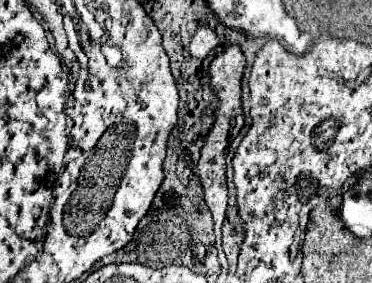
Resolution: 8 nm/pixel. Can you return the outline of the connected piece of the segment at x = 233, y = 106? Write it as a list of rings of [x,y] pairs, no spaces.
[[[228,47],[224,53],[216,55],[208,67],[208,75],[210,75],[210,87],[218,97],[218,109],[214,111],[214,125],[210,127],[204,145],[200,149],[200,159],[198,159],[198,175],[204,187],[204,199],[206,205],[214,217],[214,231],[220,233],[222,221],[224,221],[224,213],[226,213],[226,205],[228,205],[228,189],[226,189],[226,147],[230,143],[232,135],[238,135],[242,125],[244,125],[244,115],[242,115],[242,101],[240,101],[240,81],[242,81],[242,71],[244,71],[244,55],[240,51],[240,47]]]

